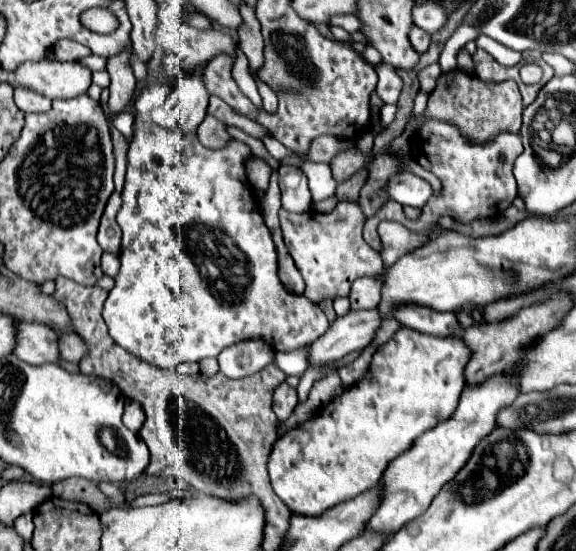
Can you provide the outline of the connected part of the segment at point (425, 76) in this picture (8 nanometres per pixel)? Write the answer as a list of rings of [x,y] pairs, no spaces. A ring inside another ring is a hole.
[[[434,63],[434,65],[430,65],[430,67],[422,69],[422,71],[418,71],[420,91],[424,91],[424,93],[430,93],[430,91],[434,89],[434,85],[436,85],[436,81],[438,81],[440,73],[442,73],[442,71],[440,71],[440,65],[438,65],[438,63]]]

